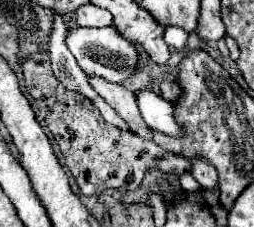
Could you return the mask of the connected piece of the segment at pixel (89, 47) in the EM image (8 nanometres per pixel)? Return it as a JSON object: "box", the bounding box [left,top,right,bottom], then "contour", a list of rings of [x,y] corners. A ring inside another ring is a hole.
{"box":[66,27,138,83],"contour":[[[78,27],[78,29],[72,29],[66,37],[66,45],[86,75],[104,77],[104,79],[114,81],[114,83],[124,83],[124,79],[128,79],[134,73],[134,65],[138,61],[136,45],[126,41],[124,37],[120,37],[114,27],[104,27],[104,29]]]}

